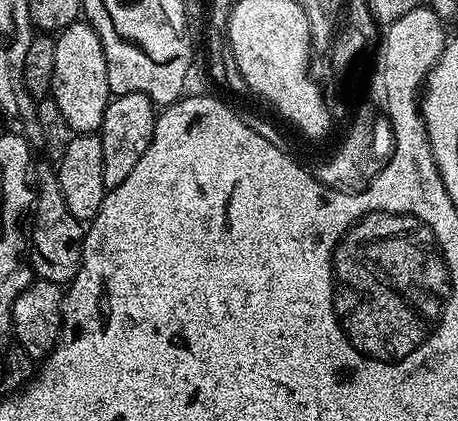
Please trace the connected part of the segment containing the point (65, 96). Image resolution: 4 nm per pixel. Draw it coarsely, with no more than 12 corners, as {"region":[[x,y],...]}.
{"region":[[92,24],[55,36],[52,91],[73,133],[99,132],[110,102]]}

